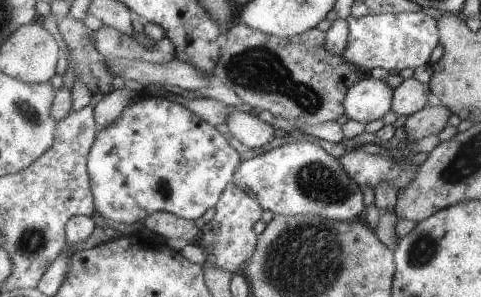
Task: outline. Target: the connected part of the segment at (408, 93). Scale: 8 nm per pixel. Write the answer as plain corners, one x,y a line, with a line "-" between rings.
416,78
404,79
404,81
394,89
393,112
397,116
414,115
416,112
429,106
431,98
431,84
422,84

